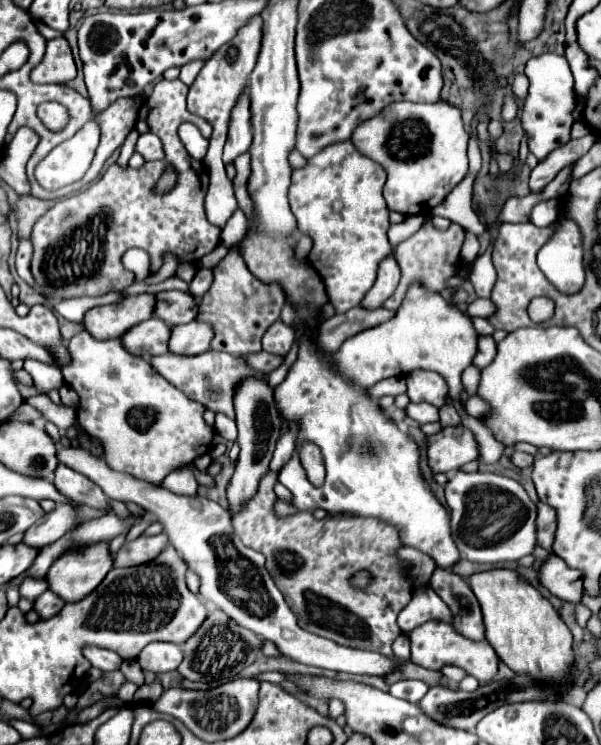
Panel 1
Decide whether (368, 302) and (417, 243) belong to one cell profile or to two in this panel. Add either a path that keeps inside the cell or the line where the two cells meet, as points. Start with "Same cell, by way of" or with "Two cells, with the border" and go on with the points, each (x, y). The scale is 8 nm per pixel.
Two cells, with the border (383, 307), (383, 303), (396, 291), (401, 278), (400, 265), (396, 260), (394, 251)

